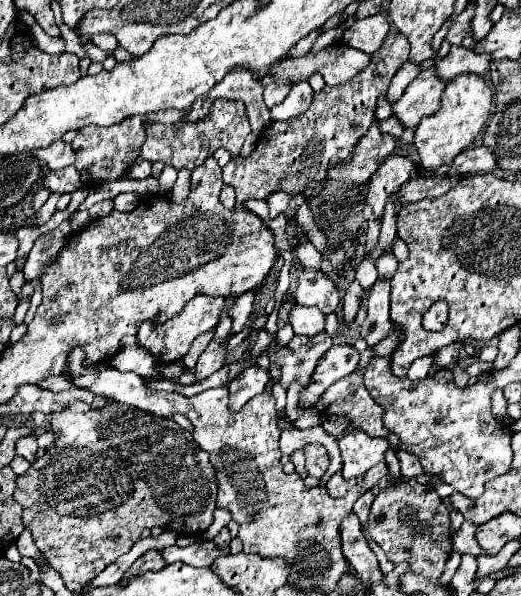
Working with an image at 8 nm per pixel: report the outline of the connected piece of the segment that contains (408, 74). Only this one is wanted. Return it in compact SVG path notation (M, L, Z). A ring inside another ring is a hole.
M414 62L402 64L402 68L394 74L394 78L392 78L392 82L390 82L390 88L388 88L388 92L386 92L386 100L388 100L390 104L394 104L394 102L404 94L406 86L408 86L420 72L422 72L420 64L414 64Z

